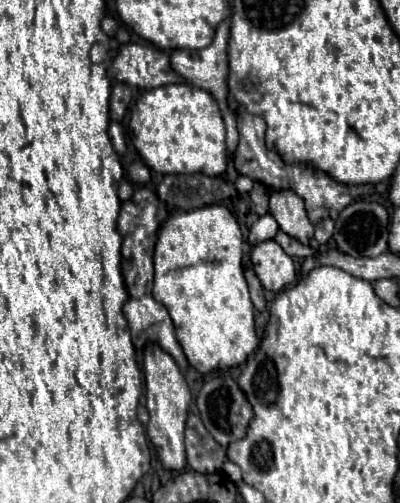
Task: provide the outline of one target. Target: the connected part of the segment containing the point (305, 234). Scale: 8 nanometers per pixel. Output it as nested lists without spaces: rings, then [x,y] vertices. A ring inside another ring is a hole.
[[[276,191],[270,195],[270,213],[280,229],[292,239],[308,245],[314,237],[314,225],[308,221],[304,201],[294,191]]]

